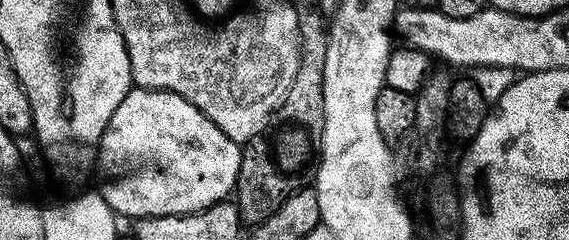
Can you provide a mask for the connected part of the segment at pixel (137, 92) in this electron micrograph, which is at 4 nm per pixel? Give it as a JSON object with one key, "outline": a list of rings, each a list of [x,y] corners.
{"outline":[[[135,87],[127,92],[121,105],[117,105],[97,148],[97,167],[103,170],[103,199],[117,214],[128,215],[128,220],[131,221],[146,219],[148,215],[192,215],[194,211],[204,211],[214,203],[224,202],[234,192],[235,182],[239,176],[240,154],[240,144],[233,142],[225,133],[221,133],[221,129],[217,129],[217,125],[213,125],[213,121],[209,121],[209,117],[205,117],[201,109],[185,101],[185,97],[172,91],[151,91],[148,87]]]}

